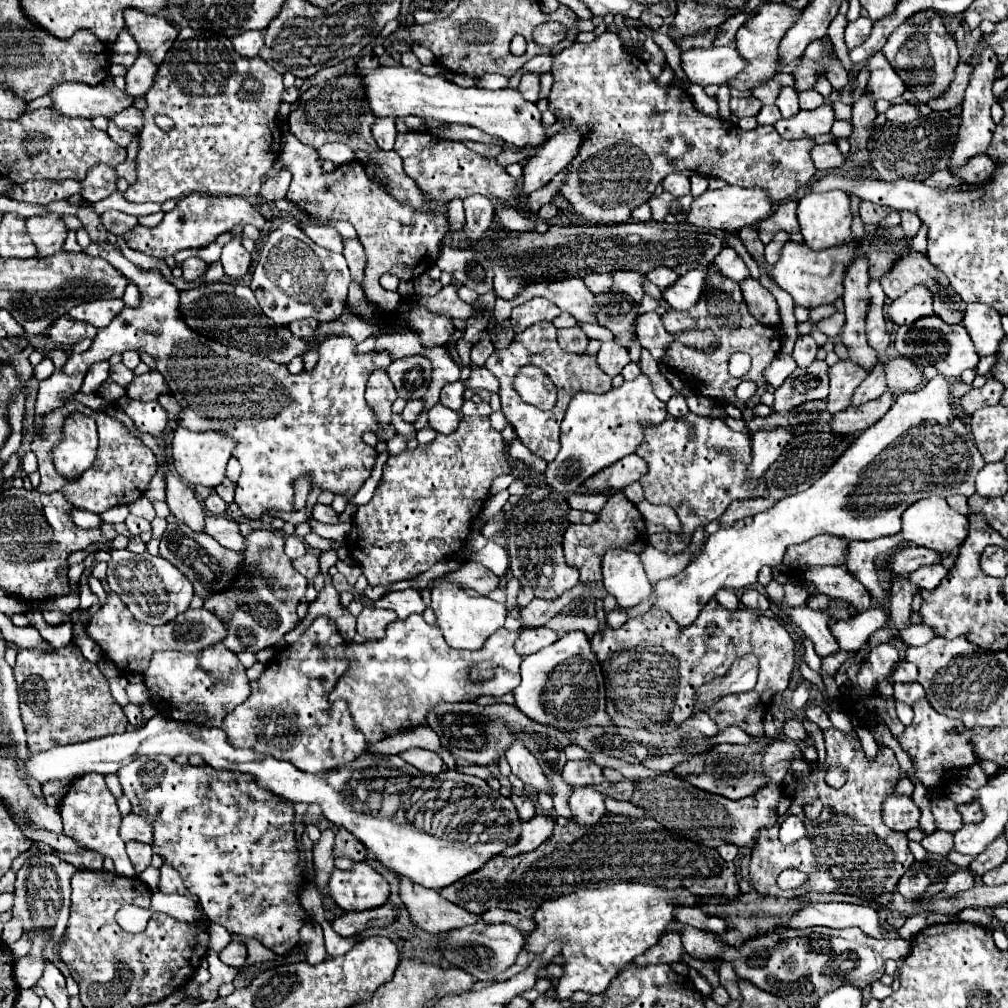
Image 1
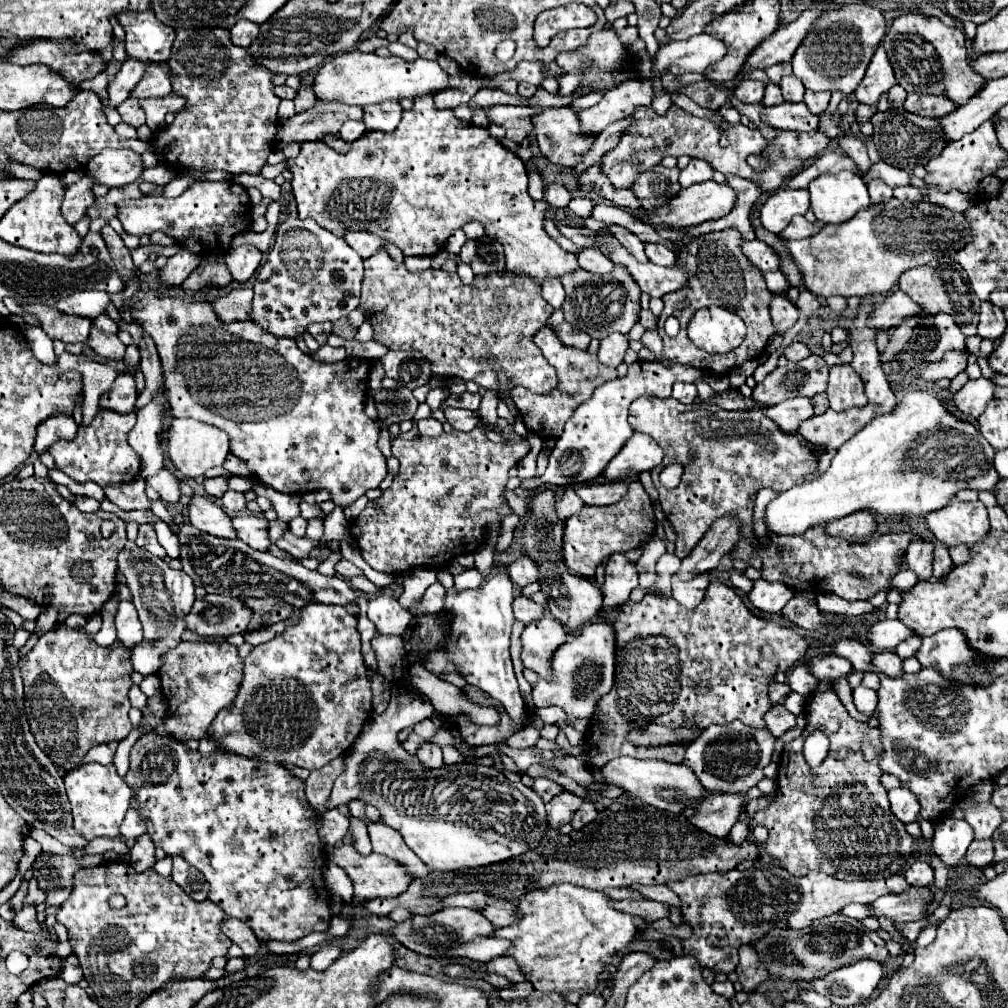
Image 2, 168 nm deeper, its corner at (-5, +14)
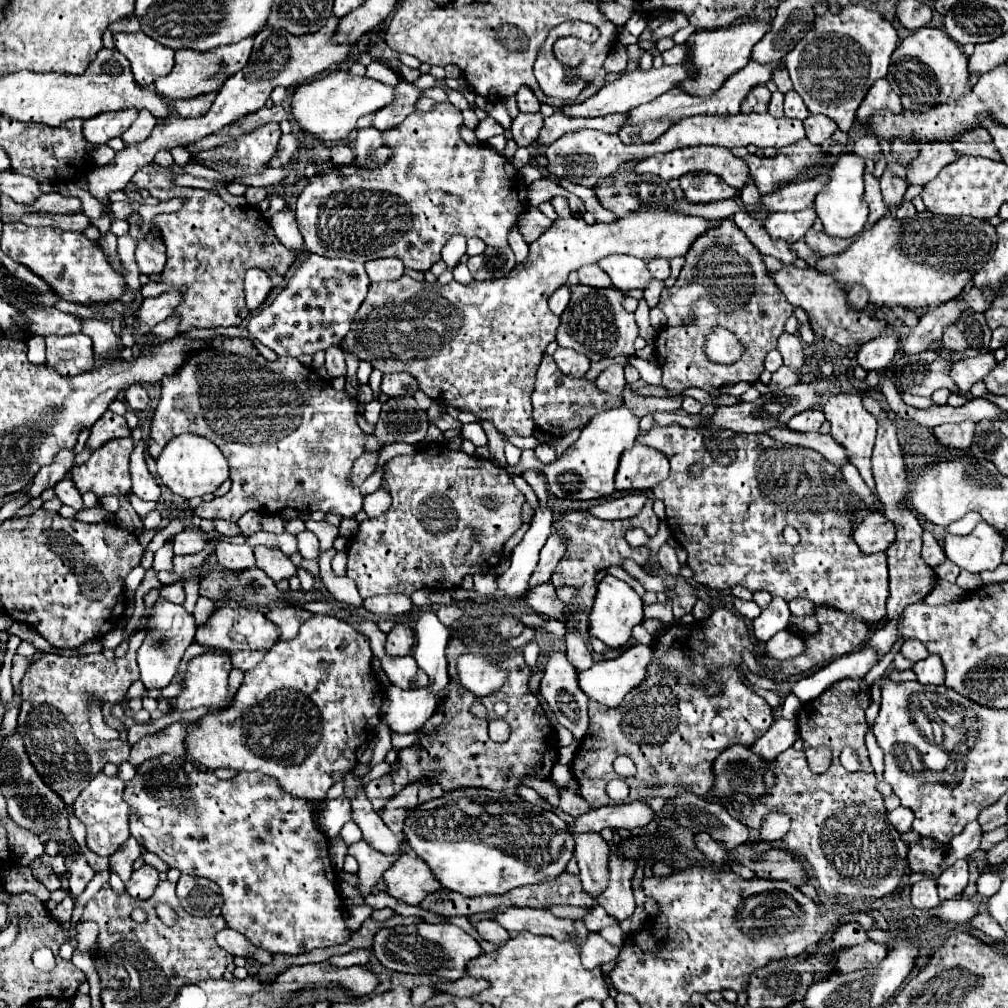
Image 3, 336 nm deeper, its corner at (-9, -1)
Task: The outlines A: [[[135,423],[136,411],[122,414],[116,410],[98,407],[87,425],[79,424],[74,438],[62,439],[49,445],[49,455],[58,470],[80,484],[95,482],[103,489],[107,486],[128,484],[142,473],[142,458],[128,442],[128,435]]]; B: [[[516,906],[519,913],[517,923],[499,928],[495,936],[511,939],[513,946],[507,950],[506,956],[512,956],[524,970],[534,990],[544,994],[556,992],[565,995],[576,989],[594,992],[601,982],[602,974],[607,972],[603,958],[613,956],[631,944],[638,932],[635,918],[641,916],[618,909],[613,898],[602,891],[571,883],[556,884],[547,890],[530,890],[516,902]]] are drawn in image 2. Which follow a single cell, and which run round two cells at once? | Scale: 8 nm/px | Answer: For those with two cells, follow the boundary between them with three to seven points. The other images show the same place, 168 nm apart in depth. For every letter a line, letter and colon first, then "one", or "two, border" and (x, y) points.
A: one
B: one

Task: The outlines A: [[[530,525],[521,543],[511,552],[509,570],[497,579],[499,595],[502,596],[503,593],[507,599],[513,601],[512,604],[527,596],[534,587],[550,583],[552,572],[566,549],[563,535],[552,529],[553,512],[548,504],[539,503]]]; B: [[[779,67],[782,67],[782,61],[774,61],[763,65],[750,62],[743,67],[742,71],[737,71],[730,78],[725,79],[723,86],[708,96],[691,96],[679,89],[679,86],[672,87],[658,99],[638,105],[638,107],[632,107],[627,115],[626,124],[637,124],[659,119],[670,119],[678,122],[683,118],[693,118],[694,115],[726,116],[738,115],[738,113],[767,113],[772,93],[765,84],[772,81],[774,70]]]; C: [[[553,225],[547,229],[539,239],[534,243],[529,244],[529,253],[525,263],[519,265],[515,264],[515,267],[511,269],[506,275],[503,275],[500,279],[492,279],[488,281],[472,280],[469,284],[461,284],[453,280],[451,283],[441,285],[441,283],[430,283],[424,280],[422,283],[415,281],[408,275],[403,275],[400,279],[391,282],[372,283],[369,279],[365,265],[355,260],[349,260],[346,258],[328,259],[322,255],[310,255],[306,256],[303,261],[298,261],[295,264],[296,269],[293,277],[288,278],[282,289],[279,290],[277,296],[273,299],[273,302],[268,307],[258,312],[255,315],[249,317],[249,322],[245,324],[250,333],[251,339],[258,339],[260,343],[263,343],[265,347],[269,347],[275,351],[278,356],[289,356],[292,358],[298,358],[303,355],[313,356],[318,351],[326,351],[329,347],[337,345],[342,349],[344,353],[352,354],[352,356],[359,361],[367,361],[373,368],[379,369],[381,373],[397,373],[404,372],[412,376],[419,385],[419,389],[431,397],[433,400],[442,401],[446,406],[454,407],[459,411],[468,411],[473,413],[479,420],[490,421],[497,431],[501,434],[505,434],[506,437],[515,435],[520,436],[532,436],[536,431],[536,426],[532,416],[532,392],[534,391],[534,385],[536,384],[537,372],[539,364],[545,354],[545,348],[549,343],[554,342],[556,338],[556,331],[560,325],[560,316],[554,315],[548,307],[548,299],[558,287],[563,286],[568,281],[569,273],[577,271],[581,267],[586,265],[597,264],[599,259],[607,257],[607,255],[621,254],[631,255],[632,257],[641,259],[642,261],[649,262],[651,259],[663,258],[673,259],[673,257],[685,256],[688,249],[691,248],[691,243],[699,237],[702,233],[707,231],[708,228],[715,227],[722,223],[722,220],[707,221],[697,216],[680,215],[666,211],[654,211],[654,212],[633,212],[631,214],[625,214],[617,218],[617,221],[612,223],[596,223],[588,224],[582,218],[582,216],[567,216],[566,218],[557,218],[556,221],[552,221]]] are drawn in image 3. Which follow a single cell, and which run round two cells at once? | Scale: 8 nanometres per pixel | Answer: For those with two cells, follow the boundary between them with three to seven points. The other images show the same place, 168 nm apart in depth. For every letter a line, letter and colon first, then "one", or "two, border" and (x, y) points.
A: two, border (553, 531), (539, 551), (536, 566), (528, 579), (524, 595)
B: two, border (764, 84), (756, 85), (744, 97), (739, 107), (740, 112)
C: two, border (371, 282), (362, 303), (353, 315), (349, 329), (339, 345)

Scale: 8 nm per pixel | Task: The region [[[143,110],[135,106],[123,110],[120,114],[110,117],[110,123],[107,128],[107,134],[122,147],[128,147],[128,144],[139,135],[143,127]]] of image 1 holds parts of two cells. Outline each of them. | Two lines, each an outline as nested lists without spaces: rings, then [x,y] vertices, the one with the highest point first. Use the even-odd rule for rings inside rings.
[[[135,106],[123,110],[120,114],[110,117],[110,121],[115,122],[119,128],[123,128],[127,133],[139,135],[143,127],[143,110],[139,110]]]
[[[110,121],[109,123],[107,134],[114,142],[116,142],[116,144],[119,144],[119,146],[122,147],[128,147],[128,144],[135,138],[135,135],[127,133],[123,128],[117,127],[113,121]]]

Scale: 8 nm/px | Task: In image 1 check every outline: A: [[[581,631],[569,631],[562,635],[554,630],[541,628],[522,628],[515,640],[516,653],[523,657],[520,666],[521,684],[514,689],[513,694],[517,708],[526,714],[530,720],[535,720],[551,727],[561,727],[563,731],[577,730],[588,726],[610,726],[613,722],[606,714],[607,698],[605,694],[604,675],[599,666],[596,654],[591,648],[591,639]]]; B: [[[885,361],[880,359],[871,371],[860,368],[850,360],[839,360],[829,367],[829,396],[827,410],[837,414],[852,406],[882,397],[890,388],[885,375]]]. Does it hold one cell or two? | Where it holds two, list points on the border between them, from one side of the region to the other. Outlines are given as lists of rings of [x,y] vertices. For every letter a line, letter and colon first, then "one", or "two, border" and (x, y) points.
A: two, border (560, 635), (546, 647), (523, 657)
B: two, border (869, 371), (850, 397), (851, 404)

